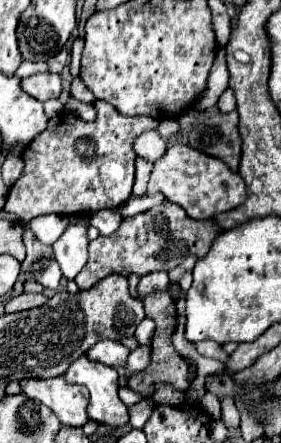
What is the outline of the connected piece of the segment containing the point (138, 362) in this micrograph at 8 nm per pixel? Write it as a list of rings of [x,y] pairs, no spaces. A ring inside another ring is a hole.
[[[138,346],[134,352],[128,356],[128,368],[136,374],[138,370],[146,370],[150,362],[150,346]]]

